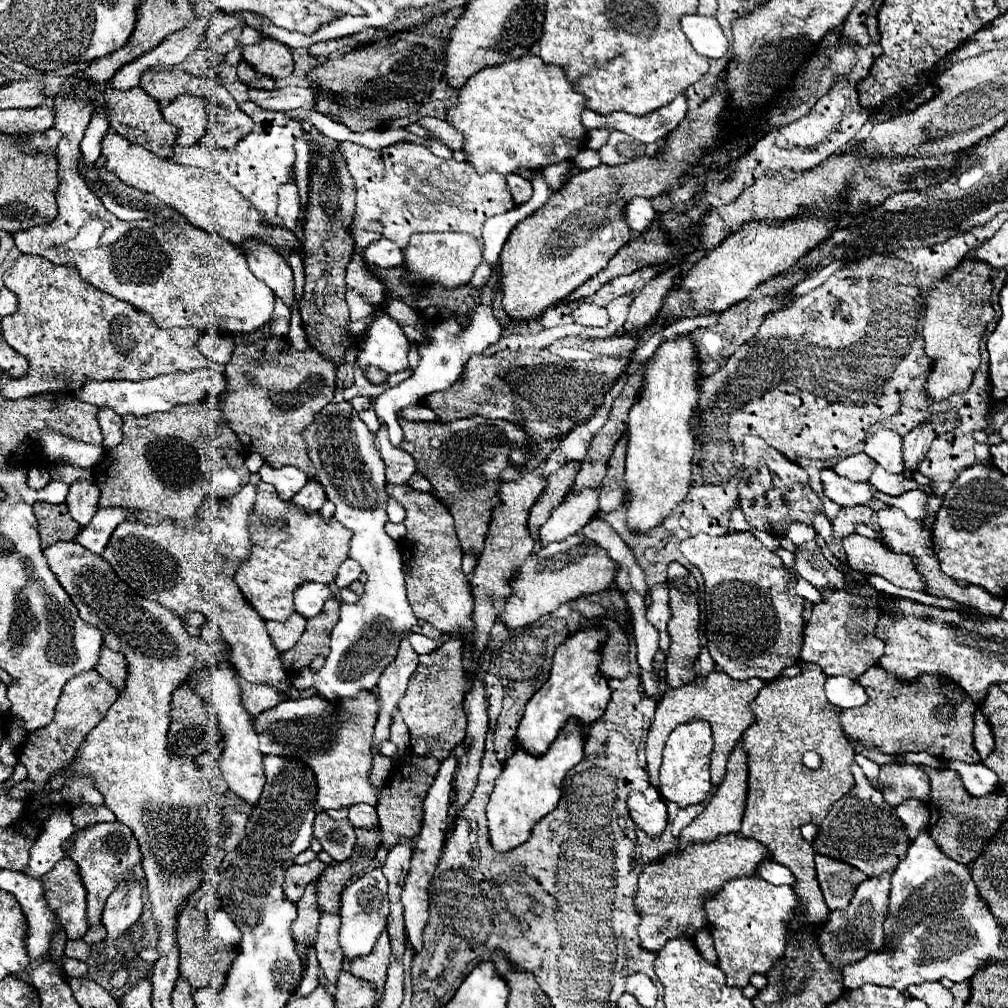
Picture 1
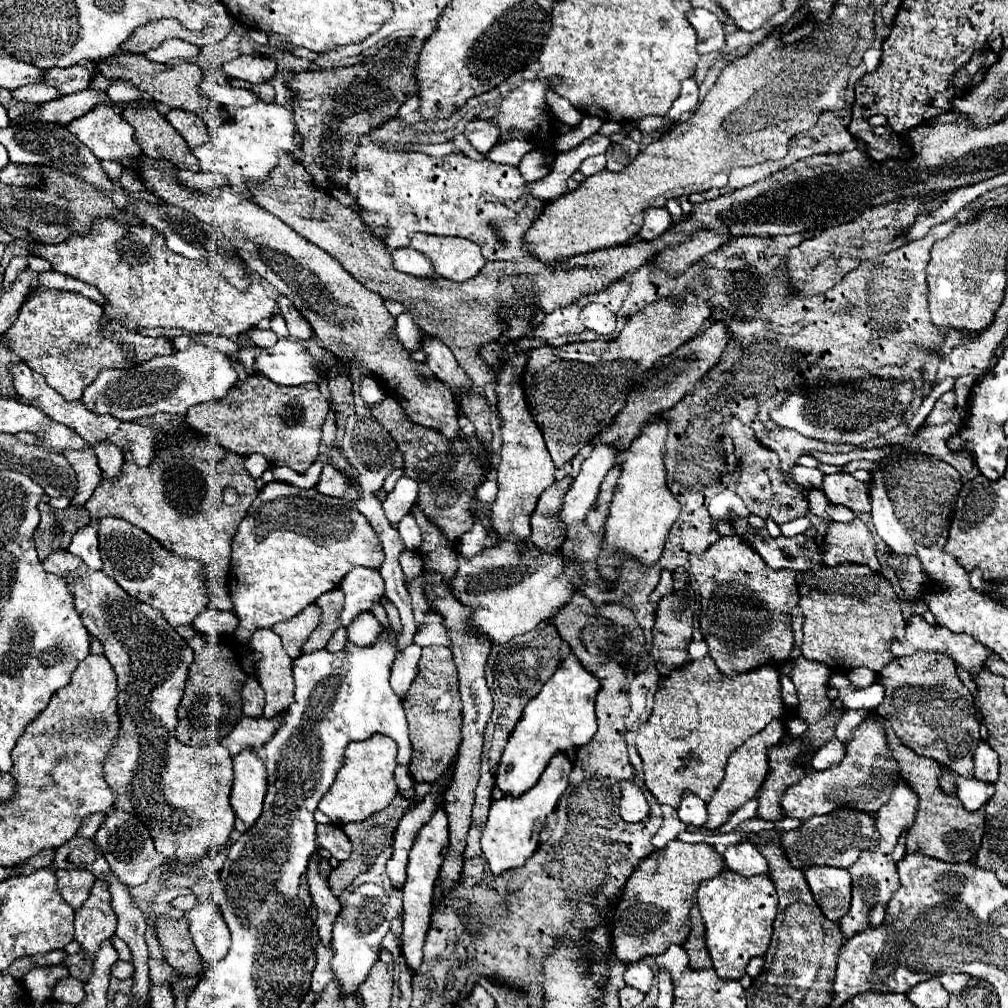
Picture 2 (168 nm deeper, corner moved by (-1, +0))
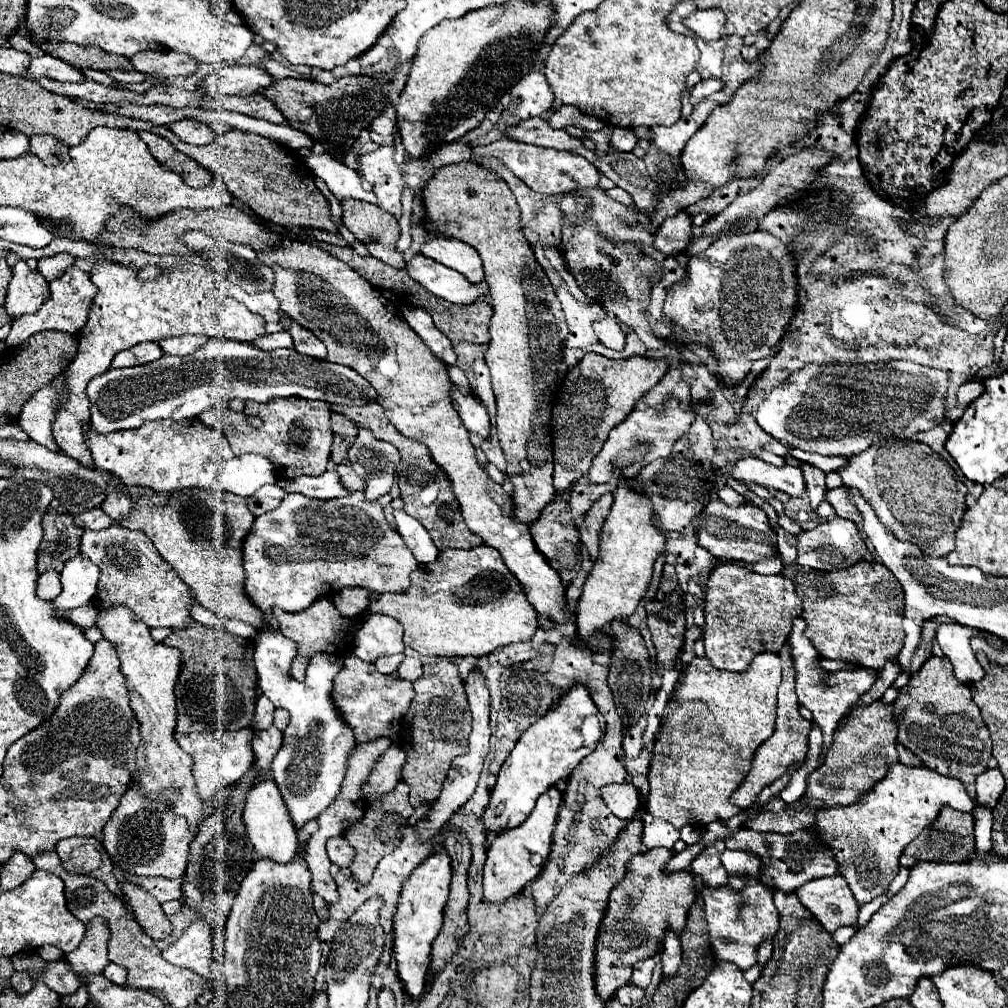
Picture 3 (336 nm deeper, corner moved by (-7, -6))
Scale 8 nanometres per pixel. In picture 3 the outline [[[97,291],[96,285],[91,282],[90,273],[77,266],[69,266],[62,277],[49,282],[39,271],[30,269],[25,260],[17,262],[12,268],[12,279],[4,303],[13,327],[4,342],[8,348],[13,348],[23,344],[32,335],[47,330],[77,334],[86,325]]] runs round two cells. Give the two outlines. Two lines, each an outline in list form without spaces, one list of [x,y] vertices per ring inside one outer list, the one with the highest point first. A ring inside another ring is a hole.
[[[25,260],[12,268],[4,309],[10,320],[31,315],[42,307],[50,297],[49,281],[39,271],[30,269]]]
[[[69,266],[62,277],[49,283],[49,288],[50,297],[39,310],[31,315],[24,315],[23,318],[12,320],[11,333],[4,340],[8,348],[19,346],[32,335],[42,331],[56,330],[77,334],[86,325],[91,304],[98,291],[96,285],[91,282],[90,273],[82,271],[77,266]]]

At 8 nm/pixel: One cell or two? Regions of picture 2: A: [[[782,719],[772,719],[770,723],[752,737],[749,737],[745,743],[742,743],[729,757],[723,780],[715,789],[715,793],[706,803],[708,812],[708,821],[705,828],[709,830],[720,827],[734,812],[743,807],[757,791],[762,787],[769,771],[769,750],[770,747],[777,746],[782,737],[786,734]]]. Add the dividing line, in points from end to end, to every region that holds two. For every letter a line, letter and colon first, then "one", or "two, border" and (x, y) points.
A: one

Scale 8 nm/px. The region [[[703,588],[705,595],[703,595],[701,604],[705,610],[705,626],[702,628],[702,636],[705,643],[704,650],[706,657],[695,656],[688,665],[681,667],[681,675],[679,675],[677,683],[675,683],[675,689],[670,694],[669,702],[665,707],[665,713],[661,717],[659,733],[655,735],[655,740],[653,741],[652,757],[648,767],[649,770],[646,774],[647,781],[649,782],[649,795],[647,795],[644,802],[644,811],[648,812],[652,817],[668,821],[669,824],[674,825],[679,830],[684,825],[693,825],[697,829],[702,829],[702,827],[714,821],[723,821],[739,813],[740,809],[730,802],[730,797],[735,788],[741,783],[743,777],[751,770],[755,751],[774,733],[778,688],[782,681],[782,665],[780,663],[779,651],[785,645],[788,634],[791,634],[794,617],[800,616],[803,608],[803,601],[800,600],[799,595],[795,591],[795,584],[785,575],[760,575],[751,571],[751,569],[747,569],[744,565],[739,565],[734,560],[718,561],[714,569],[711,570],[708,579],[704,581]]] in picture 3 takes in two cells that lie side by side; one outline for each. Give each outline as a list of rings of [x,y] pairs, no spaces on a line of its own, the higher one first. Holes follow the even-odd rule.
[[[734,560],[718,561],[703,583],[705,595],[701,602],[704,608],[705,626],[702,628],[705,656],[716,669],[743,672],[759,653],[778,653],[791,634],[794,617],[801,615],[803,601],[795,591],[795,584],[785,575],[760,575],[739,565]]]
[[[759,653],[743,672],[716,669],[708,657],[697,657],[680,669],[681,675],[670,694],[661,717],[659,733],[653,741],[652,757],[646,774],[649,792],[644,811],[681,830],[684,825],[702,829],[714,821],[723,821],[739,813],[730,802],[735,788],[751,770],[755,751],[774,733],[778,688],[782,665],[778,653]]]

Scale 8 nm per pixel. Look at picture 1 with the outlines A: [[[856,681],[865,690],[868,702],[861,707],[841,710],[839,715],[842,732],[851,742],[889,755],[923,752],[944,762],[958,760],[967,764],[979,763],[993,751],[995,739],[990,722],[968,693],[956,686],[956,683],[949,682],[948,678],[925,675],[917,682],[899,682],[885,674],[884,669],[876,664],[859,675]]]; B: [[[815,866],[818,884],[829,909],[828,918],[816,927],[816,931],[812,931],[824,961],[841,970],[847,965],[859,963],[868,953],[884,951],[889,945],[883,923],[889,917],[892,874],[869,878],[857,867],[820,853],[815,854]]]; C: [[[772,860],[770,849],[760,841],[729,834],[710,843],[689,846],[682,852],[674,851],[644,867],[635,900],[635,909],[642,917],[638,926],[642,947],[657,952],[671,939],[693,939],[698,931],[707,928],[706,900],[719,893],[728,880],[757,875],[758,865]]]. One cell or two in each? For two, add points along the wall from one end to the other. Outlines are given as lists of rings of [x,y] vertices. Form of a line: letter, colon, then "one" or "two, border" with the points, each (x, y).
A: two, border (979, 708), (972, 715), (972, 737), (975, 750), (981, 759)
B: two, border (868, 878), (855, 889), (845, 907), (829, 910)
C: one

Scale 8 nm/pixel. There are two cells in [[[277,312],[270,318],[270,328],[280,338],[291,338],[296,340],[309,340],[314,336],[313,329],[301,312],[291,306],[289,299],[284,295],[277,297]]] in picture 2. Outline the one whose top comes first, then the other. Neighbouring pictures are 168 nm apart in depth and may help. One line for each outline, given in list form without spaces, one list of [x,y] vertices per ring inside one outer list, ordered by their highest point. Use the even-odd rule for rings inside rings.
[[[284,295],[277,297],[277,311],[281,314],[282,319],[285,320],[289,338],[296,340],[309,340],[314,336],[313,329],[309,322],[306,322],[305,317],[301,316],[301,312],[295,307],[291,306],[289,299]]]
[[[275,312],[274,316],[270,318],[270,328],[277,333],[277,336],[280,338],[289,338],[289,332],[286,327],[285,320],[282,319],[281,314],[279,312]]]

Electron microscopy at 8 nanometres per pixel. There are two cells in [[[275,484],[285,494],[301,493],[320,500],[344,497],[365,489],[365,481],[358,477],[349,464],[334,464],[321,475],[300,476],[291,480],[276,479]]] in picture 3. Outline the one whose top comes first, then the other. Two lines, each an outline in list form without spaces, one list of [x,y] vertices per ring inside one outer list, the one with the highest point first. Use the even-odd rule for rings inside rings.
[[[334,464],[332,467],[338,473],[339,480],[348,493],[362,492],[365,489],[365,481],[358,477],[349,464]]]
[[[332,466],[321,475],[300,476],[291,480],[276,479],[275,484],[283,489],[285,494],[301,493],[301,495],[320,500],[331,500],[349,494]]]

